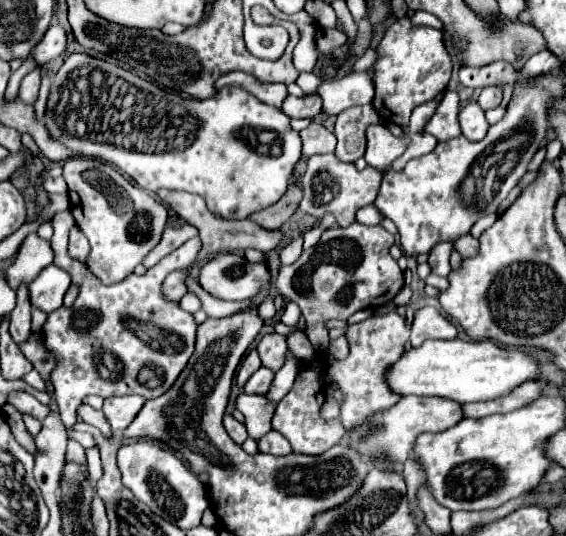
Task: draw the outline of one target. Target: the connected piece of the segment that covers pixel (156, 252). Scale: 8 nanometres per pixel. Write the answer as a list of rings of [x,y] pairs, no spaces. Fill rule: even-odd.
[[[184,223],[182,227],[166,227],[164,229],[164,235],[162,235],[162,243],[158,243],[158,247],[152,249],[152,253],[142,261],[142,265],[150,269],[162,257],[166,257],[174,249],[178,249],[184,241],[188,241],[188,239],[192,239],[196,235],[198,235],[198,229],[194,225],[190,225],[190,223]]]

